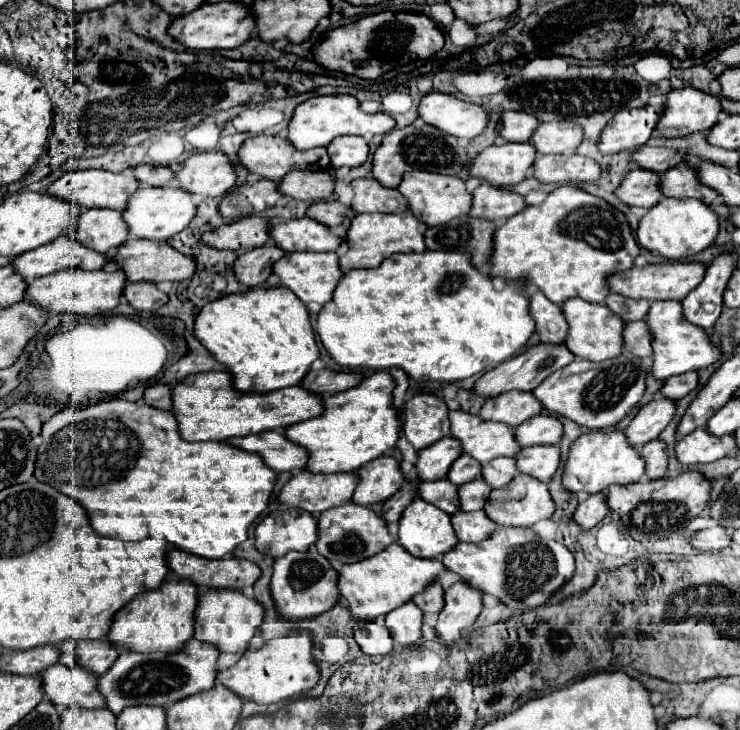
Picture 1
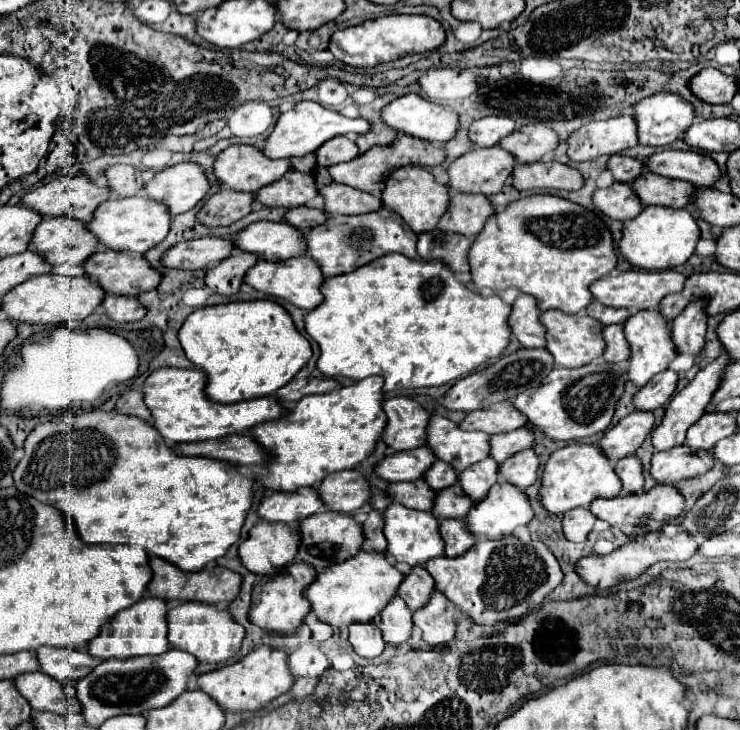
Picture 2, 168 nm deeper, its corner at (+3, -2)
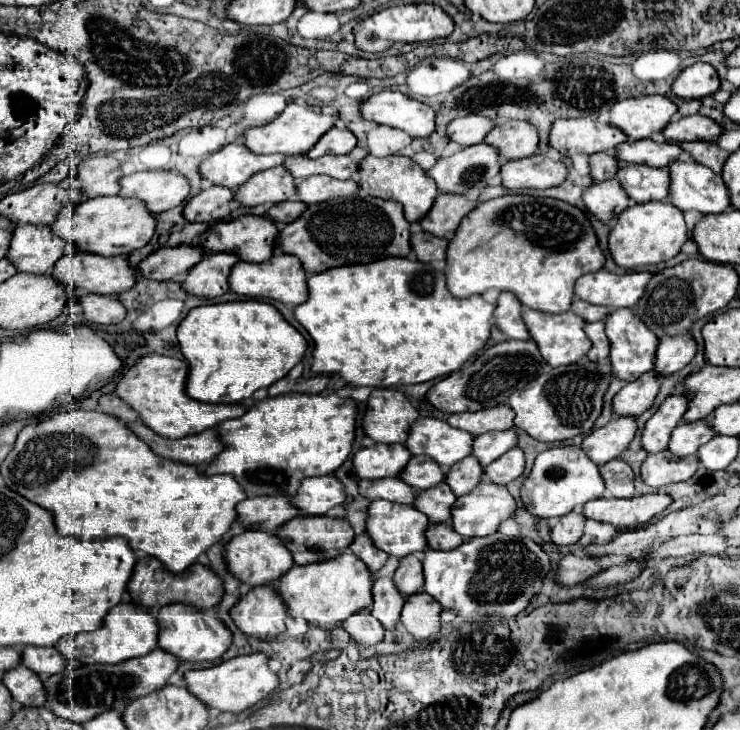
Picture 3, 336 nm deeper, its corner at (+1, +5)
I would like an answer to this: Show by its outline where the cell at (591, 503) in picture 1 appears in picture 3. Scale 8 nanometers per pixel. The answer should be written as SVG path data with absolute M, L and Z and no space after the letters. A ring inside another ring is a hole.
M570 512L552 522L552 542L558 546L576 544L584 534L586 516L580 512Z

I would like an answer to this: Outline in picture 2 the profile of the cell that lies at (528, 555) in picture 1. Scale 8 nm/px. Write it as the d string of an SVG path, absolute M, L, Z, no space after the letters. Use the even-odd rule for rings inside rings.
M512 535L498 541L478 539L472 549L454 559L434 557L426 563L426 571L434 577L434 587L454 605L460 605L458 609L476 625L494 625L530 613L562 581L560 565L544 543L524 545Z

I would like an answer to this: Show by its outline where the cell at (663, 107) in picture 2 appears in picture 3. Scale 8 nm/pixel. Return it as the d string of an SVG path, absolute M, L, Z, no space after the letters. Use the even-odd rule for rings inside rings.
M638 96L616 102L610 124L618 126L630 140L644 140L662 132L676 112L678 106L668 96Z

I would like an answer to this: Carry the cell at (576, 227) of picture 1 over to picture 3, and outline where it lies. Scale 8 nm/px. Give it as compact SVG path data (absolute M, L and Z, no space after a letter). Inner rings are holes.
M506 194L488 202L478 204L458 228L458 234L448 246L446 258L446 284L456 298L468 298L474 294L484 294L490 288L508 290L518 296L518 300L534 310L560 314L568 312L574 300L574 282L586 274L596 272L604 266L606 256L598 244L598 236L588 220L588 216L562 200L556 198L536 198L522 194Z

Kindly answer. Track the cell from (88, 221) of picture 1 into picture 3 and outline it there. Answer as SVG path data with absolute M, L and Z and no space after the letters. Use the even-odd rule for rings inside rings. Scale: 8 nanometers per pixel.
M18 224L12 234L8 258L20 272L46 274L64 256L68 246L70 244L56 236L50 226Z

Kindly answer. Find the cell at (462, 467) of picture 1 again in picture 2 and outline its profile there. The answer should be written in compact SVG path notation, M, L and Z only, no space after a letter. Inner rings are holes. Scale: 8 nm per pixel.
M436 461L436 463L432 463L432 467L424 473L422 479L430 485L430 489L440 491L440 489L444 489L444 487L454 485L454 483L458 481L458 473L456 473L448 463Z

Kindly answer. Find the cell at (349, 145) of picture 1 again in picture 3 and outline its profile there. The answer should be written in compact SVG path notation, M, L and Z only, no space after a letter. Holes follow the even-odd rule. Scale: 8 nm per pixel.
M334 126L314 144L308 156L320 158L326 154L348 154L354 150L354 146L356 146L356 136L342 126Z

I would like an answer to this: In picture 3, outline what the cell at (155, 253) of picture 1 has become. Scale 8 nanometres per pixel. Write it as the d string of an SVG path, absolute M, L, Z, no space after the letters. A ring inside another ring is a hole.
M72 250L66 256L62 256L56 262L52 276L78 294L84 294L84 292L90 292L90 294L120 294L120 292L130 290L136 284L134 268L130 266L126 256L98 256L98 254L84 252L84 250Z

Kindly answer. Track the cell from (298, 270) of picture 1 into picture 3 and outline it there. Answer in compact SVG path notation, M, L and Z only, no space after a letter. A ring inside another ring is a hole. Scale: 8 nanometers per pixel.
M276 252L270 260L252 264L252 262L238 262L230 272L230 288L248 298L272 298L284 304L304 304L308 300L308 274L298 258L292 254Z

